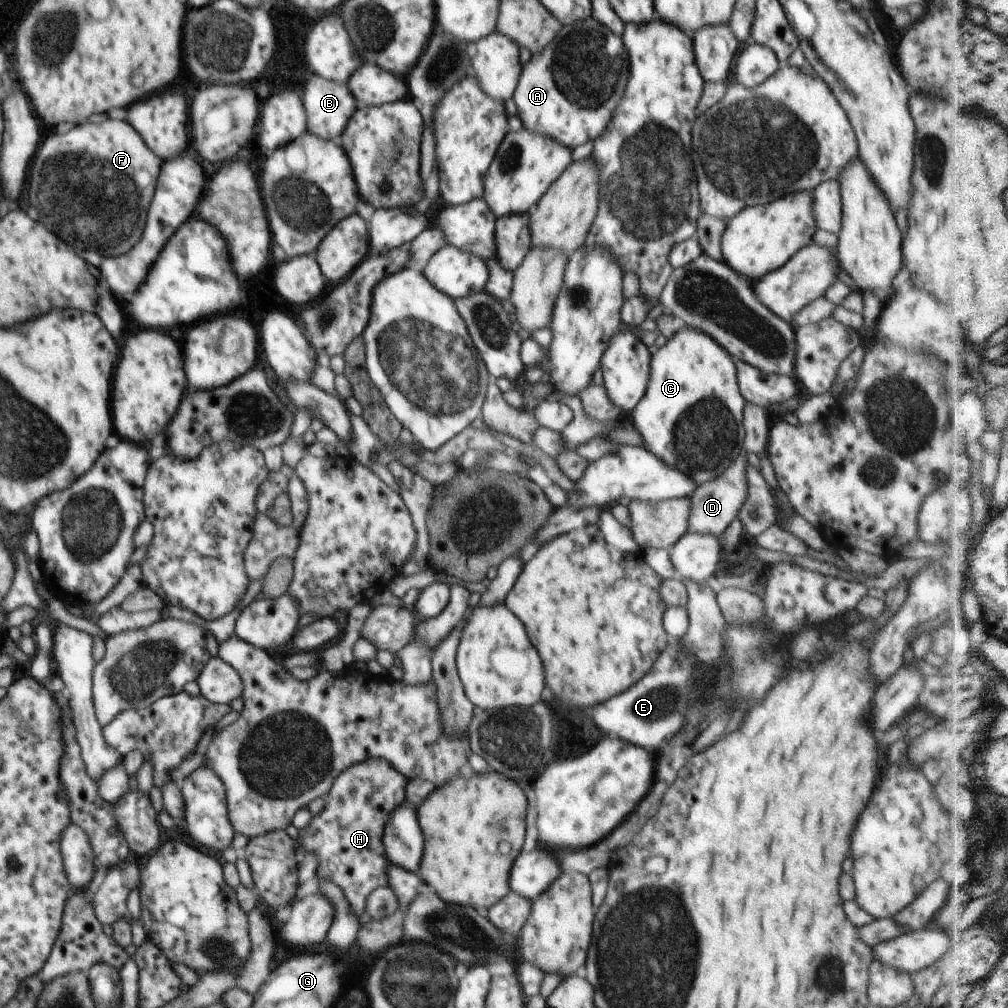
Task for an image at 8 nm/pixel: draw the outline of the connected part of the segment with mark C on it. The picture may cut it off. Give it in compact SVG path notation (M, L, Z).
M688 325L681 326L664 346L652 353L648 388L630 412L634 428L642 434L644 444L652 454L660 456L700 486L730 468L732 460L742 452L745 439L742 414L746 402L738 390L736 359L710 335Z

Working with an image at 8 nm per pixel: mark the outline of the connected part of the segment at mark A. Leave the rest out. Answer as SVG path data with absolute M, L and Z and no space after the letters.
M592 16L586 20L564 25L550 44L532 55L523 66L519 83L513 94L523 128L551 136L551 139L556 139L572 150L581 144L586 144L588 140L595 140L602 136L614 114L614 106L622 100L622 92L628 82L630 68L628 68L628 56L622 44L622 37L614 34Z

